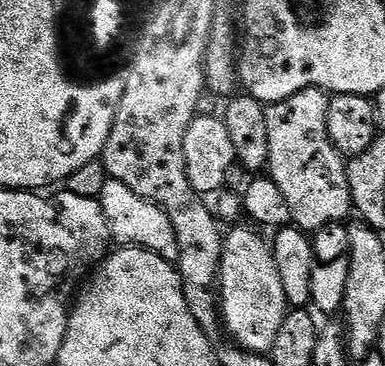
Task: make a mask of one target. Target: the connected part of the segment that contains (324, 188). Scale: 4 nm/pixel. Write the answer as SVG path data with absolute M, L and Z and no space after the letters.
M302 89L289 99L268 105L265 115L265 127L269 127L266 172L289 202L292 222L308 235L329 223L346 222L353 213L348 162L329 139L330 102L331 97L321 89Z

